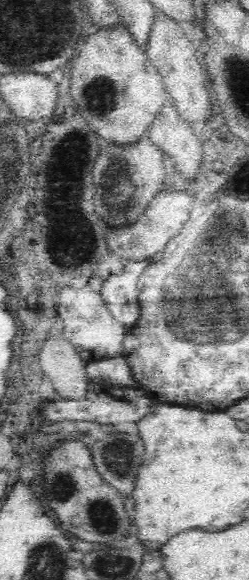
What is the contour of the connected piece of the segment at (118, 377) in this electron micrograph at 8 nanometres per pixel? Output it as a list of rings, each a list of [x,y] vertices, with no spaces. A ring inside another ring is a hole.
[[[123,355],[115,358],[103,358],[103,360],[93,360],[87,364],[87,374],[91,383],[110,384],[121,388],[139,389],[139,385],[133,379],[133,373],[129,363]]]

